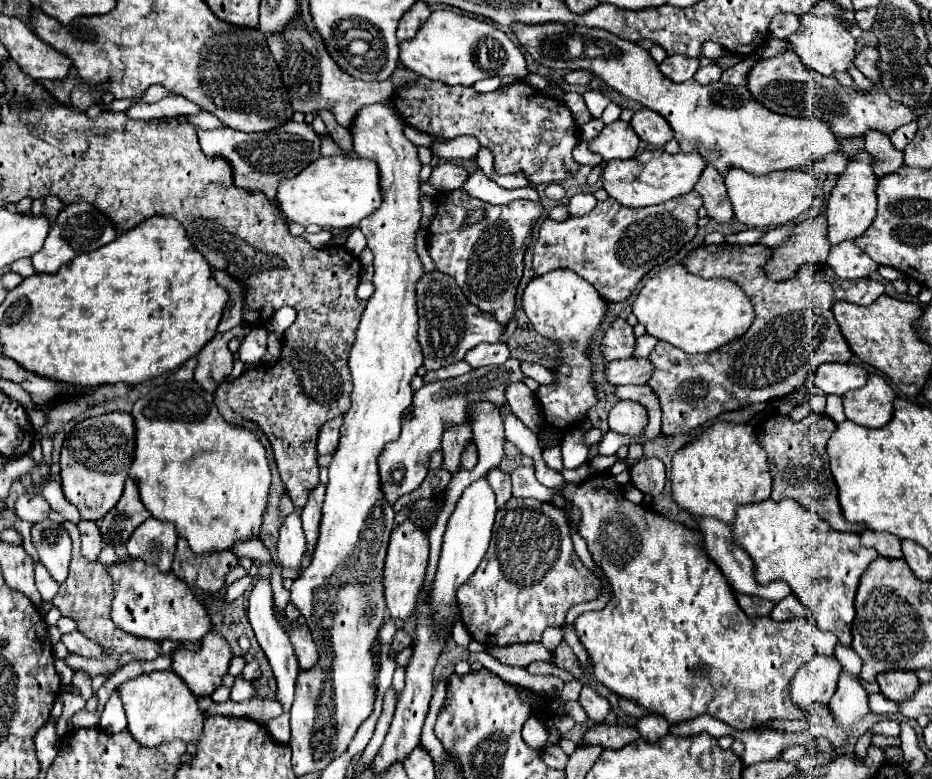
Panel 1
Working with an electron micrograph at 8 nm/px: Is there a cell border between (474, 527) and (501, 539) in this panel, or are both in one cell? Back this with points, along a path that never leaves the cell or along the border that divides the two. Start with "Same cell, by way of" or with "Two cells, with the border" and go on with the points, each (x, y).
Two cells, with the border (464, 583), (470, 579), (470, 576), (473, 576), (476, 568), (485, 558), (490, 540), (492, 539), (496, 512), (499, 509)

